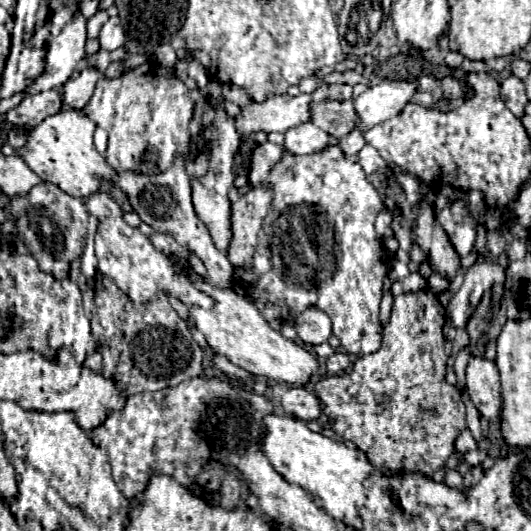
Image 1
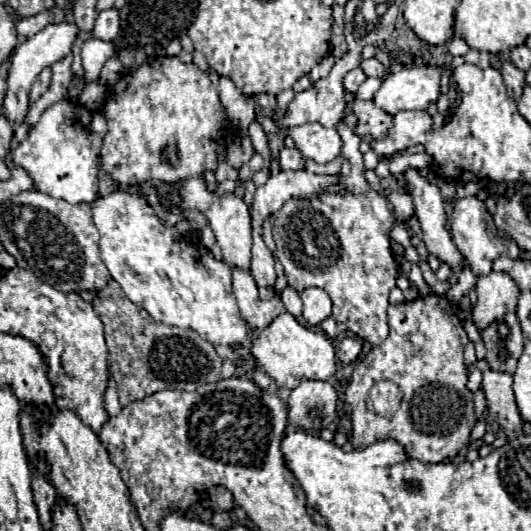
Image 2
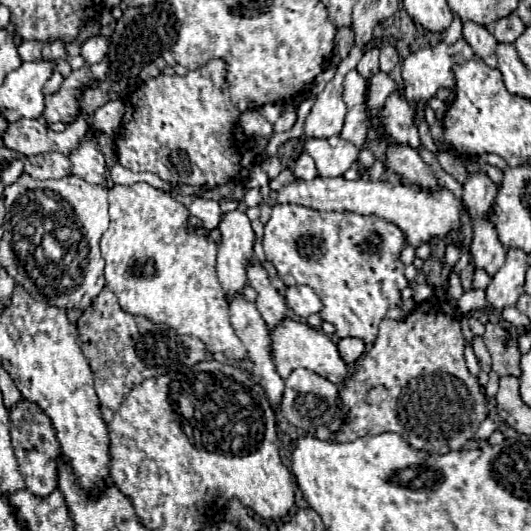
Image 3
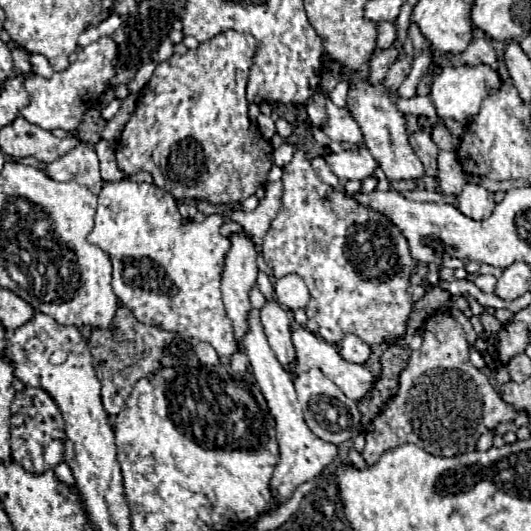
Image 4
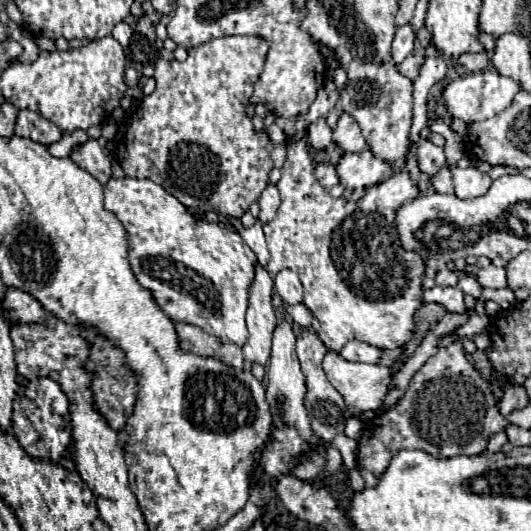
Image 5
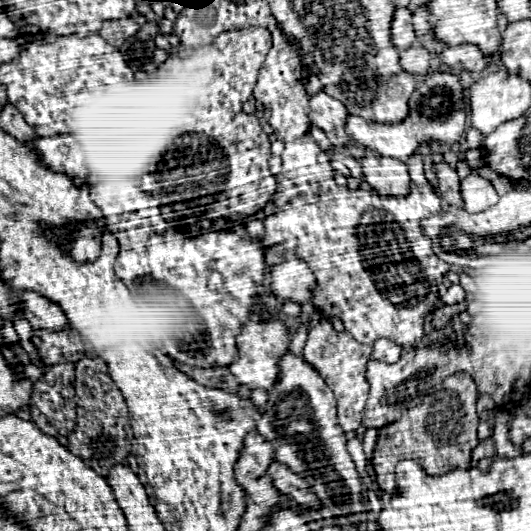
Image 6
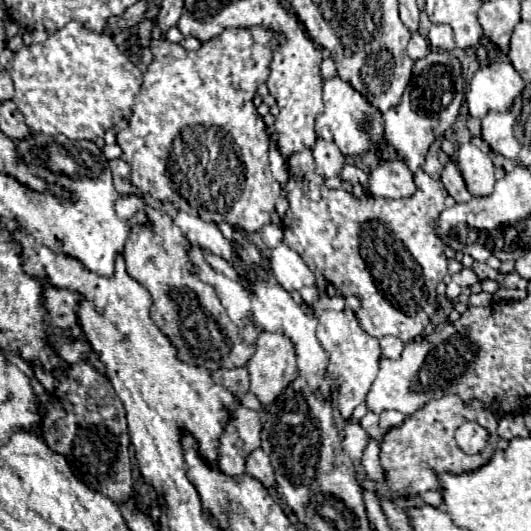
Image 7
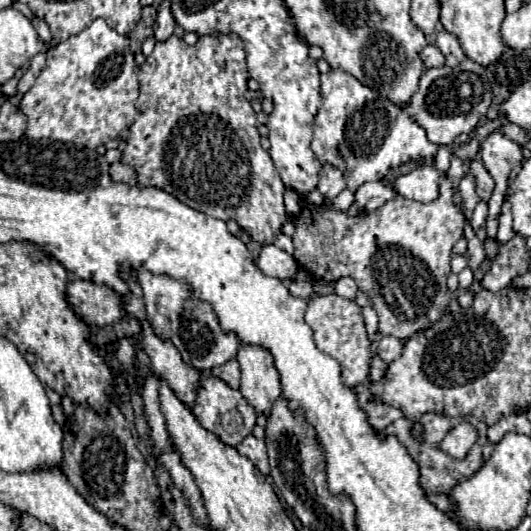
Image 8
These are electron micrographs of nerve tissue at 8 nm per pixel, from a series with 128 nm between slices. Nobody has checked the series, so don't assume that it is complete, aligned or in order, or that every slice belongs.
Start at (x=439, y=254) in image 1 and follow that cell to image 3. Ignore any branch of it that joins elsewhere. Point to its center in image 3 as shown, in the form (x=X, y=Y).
(x=402, y=159)

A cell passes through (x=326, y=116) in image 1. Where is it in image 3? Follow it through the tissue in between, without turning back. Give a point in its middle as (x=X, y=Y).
(x=398, y=119)

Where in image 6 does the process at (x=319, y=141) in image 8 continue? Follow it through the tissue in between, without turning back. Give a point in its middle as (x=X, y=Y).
(x=328, y=114)

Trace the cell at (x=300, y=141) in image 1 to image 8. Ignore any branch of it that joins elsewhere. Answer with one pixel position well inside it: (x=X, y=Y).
(x=422, y=182)

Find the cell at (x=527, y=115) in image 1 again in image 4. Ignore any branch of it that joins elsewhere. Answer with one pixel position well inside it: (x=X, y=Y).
(x=522, y=74)

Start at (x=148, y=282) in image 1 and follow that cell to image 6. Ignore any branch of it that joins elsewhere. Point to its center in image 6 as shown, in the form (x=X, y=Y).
(x=164, y=271)

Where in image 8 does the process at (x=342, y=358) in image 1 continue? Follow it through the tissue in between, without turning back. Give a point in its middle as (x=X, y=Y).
(x=390, y=348)

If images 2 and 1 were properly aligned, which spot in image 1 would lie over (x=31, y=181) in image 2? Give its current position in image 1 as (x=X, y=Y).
(x=28, y=165)

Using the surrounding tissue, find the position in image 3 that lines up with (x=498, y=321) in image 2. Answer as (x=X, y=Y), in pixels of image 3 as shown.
(x=495, y=317)

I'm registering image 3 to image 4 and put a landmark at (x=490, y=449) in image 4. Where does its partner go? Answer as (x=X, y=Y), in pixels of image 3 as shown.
(x=483, y=445)

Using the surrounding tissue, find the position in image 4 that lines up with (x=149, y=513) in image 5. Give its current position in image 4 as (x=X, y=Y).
(x=149, y=509)

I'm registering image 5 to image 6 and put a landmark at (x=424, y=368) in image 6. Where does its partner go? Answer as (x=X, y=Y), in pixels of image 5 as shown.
(x=420, y=368)

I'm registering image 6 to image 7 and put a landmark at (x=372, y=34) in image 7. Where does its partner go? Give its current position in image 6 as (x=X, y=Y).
(x=356, y=41)

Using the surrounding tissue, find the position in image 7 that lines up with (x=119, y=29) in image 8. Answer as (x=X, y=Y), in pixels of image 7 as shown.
(x=107, y=29)

